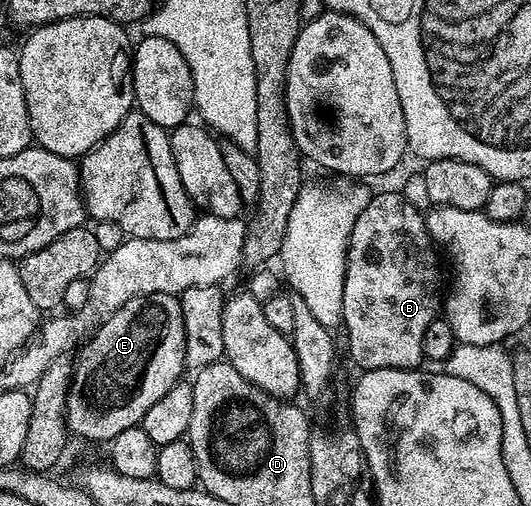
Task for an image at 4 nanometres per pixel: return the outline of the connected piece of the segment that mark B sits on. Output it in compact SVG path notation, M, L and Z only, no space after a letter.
M375 193L360 212L350 233L350 246L346 249L342 322L350 341L350 358L362 366L363 371L412 370L423 365L424 332L428 332L428 324L439 317L444 302L443 295L438 295L442 278L438 275L437 253L439 251L426 230L423 211L412 208L401 193Z

